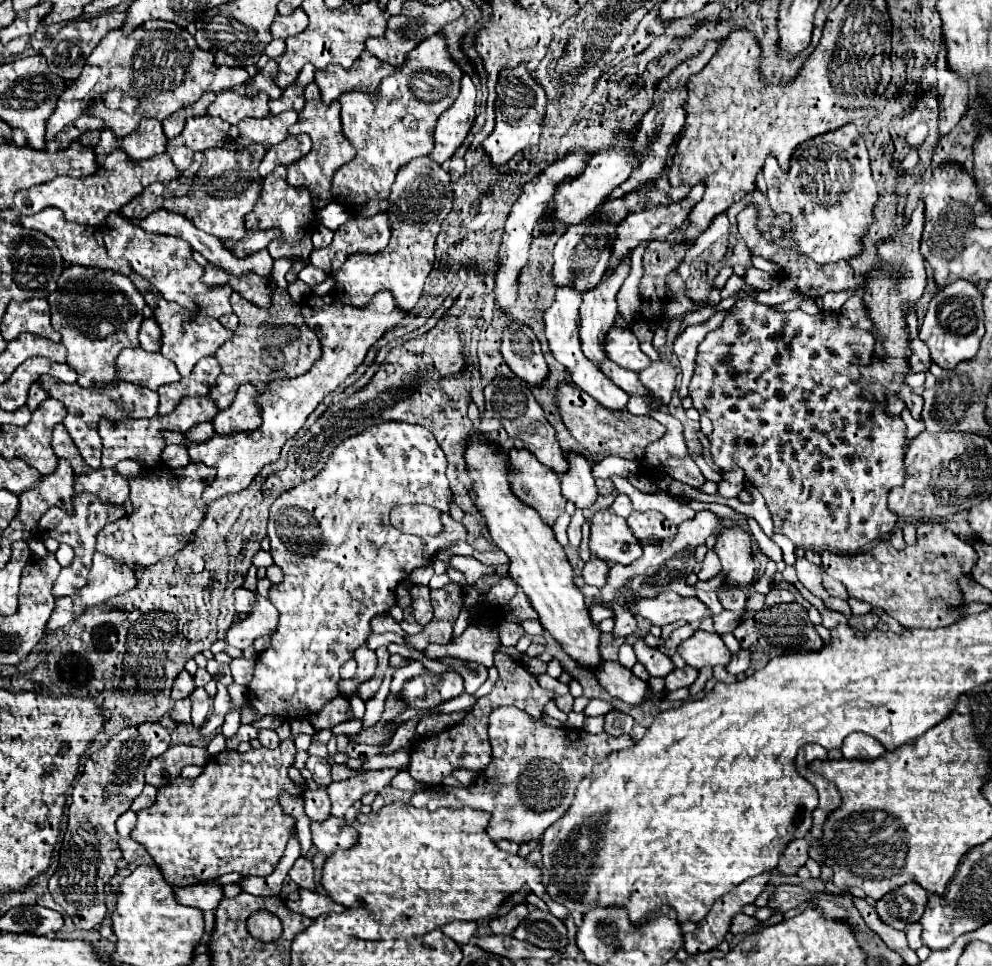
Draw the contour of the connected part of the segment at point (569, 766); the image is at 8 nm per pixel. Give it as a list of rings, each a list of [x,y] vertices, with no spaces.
[[[498,707],[492,711],[488,733],[492,743],[492,761],[470,787],[424,787],[410,797],[410,805],[428,811],[436,811],[440,807],[472,807],[488,811],[492,813],[492,821],[488,825],[490,839],[510,839],[518,845],[542,839],[544,831],[568,811],[578,783],[590,775],[594,763],[602,761],[618,747],[624,749],[634,745],[630,735],[592,735],[584,729],[546,727],[542,719],[532,721],[530,715],[516,707]]]

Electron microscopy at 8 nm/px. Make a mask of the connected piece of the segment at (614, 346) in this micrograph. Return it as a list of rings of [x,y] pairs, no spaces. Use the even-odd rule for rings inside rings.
[[[612,325],[612,329],[606,333],[604,339],[604,351],[608,359],[630,371],[640,371],[642,367],[650,365],[650,359],[640,351],[638,339],[630,329]]]

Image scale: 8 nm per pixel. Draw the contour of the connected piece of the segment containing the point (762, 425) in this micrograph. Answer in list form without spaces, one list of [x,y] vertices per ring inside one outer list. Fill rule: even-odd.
[[[738,295],[734,307],[724,317],[722,325],[710,331],[704,341],[698,345],[696,367],[690,381],[690,393],[694,401],[694,409],[704,413],[712,421],[712,433],[708,435],[710,441],[710,455],[712,461],[720,471],[730,471],[732,461],[744,471],[746,479],[762,493],[772,519],[774,531],[788,537],[800,549],[846,549],[856,551],[866,543],[890,535],[898,517],[888,509],[888,493],[892,487],[898,487],[906,481],[906,467],[904,467],[904,447],[906,447],[906,425],[900,417],[892,417],[886,413],[884,405],[884,387],[870,387],[868,381],[858,371],[858,359],[870,359],[874,353],[874,335],[870,331],[862,331],[850,323],[842,313],[828,313],[820,311],[816,315],[806,315],[800,311],[794,313],[780,313],[774,307],[762,305],[748,295]],[[870,391],[872,399],[866,399],[864,393]]]

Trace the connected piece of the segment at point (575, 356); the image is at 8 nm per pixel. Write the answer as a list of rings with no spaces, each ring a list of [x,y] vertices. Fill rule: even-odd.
[[[562,287],[562,291],[556,291],[554,303],[552,307],[544,313],[544,323],[546,323],[546,339],[548,339],[548,347],[550,353],[554,355],[554,359],[566,367],[566,371],[570,373],[572,381],[586,391],[590,397],[594,397],[602,407],[606,409],[624,409],[628,403],[628,395],[614,385],[606,375],[602,375],[602,371],[598,371],[598,367],[586,359],[586,355],[580,349],[580,339],[578,339],[578,309],[580,309],[580,301],[582,295],[574,295],[574,291],[570,291],[568,287]]]

